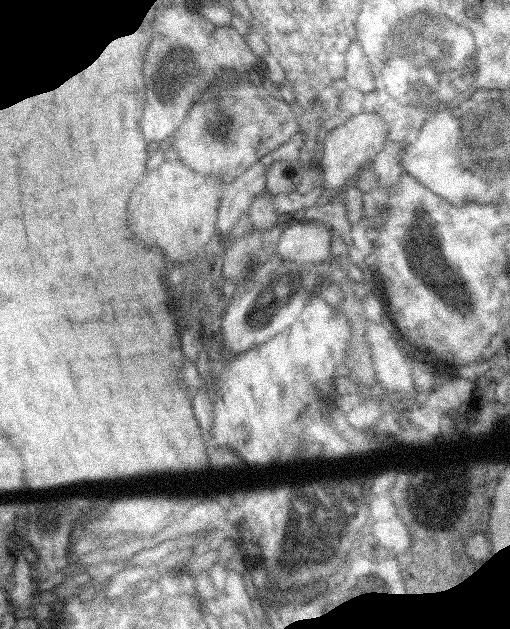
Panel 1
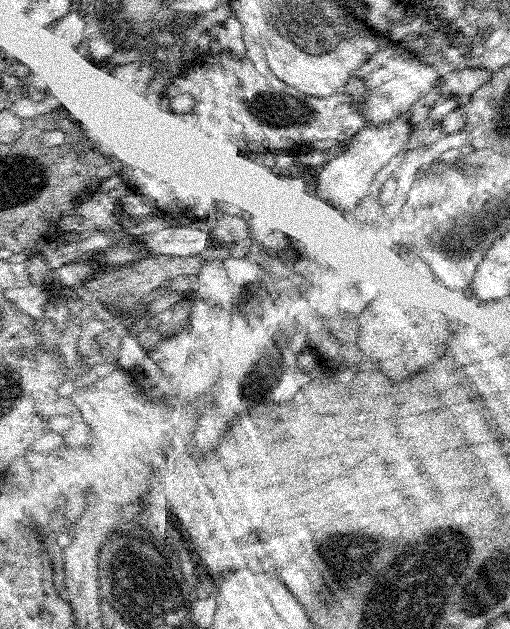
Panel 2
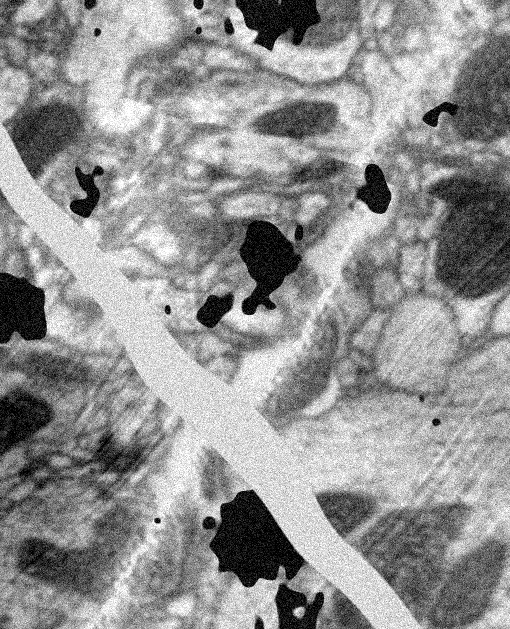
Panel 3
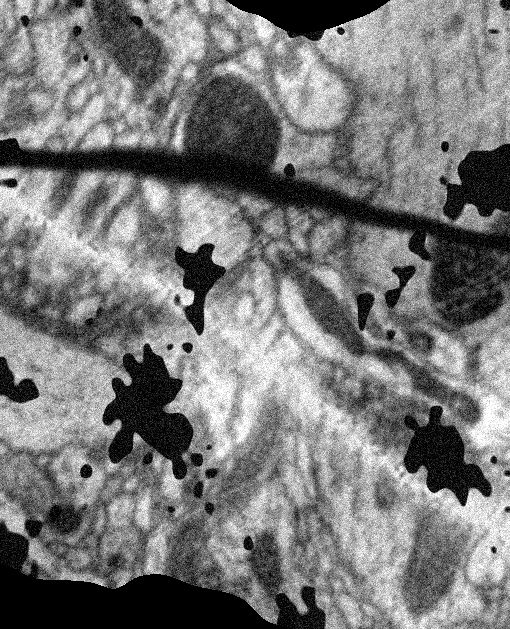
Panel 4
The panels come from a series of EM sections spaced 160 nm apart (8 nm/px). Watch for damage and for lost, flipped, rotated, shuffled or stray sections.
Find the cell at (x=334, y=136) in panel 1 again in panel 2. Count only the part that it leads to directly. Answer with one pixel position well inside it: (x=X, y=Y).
(x=345, y=182)

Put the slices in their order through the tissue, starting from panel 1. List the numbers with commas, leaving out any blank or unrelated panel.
1, 2, 3, 4

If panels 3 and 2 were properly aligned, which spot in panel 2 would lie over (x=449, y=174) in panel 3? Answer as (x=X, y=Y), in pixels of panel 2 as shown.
(x=450, y=181)

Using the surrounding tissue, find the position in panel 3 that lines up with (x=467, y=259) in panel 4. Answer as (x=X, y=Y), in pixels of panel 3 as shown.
(x=380, y=505)

